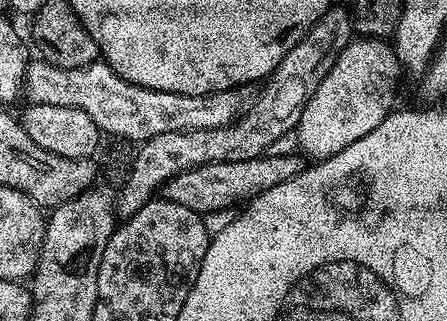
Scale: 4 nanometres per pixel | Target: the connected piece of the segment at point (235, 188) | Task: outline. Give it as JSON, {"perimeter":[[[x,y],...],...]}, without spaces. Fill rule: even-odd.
{"perimeter":[[[265,154],[258,158],[249,160],[239,160],[238,162],[226,161],[224,164],[203,164],[201,168],[191,168],[185,172],[179,172],[177,176],[171,176],[162,186],[163,199],[170,202],[178,202],[178,206],[186,206],[190,210],[198,213],[217,212],[223,208],[235,209],[236,204],[243,205],[245,202],[251,202],[257,196],[261,196],[266,190],[294,178],[298,173],[304,171],[306,164],[296,156],[272,156],[276,154]]]}

